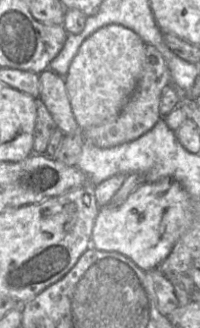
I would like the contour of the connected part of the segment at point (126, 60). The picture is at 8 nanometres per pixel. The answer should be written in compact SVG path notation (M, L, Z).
M120 24L103 26L83 41L64 77L80 130L102 124L121 111L138 83L145 48L138 34Z

